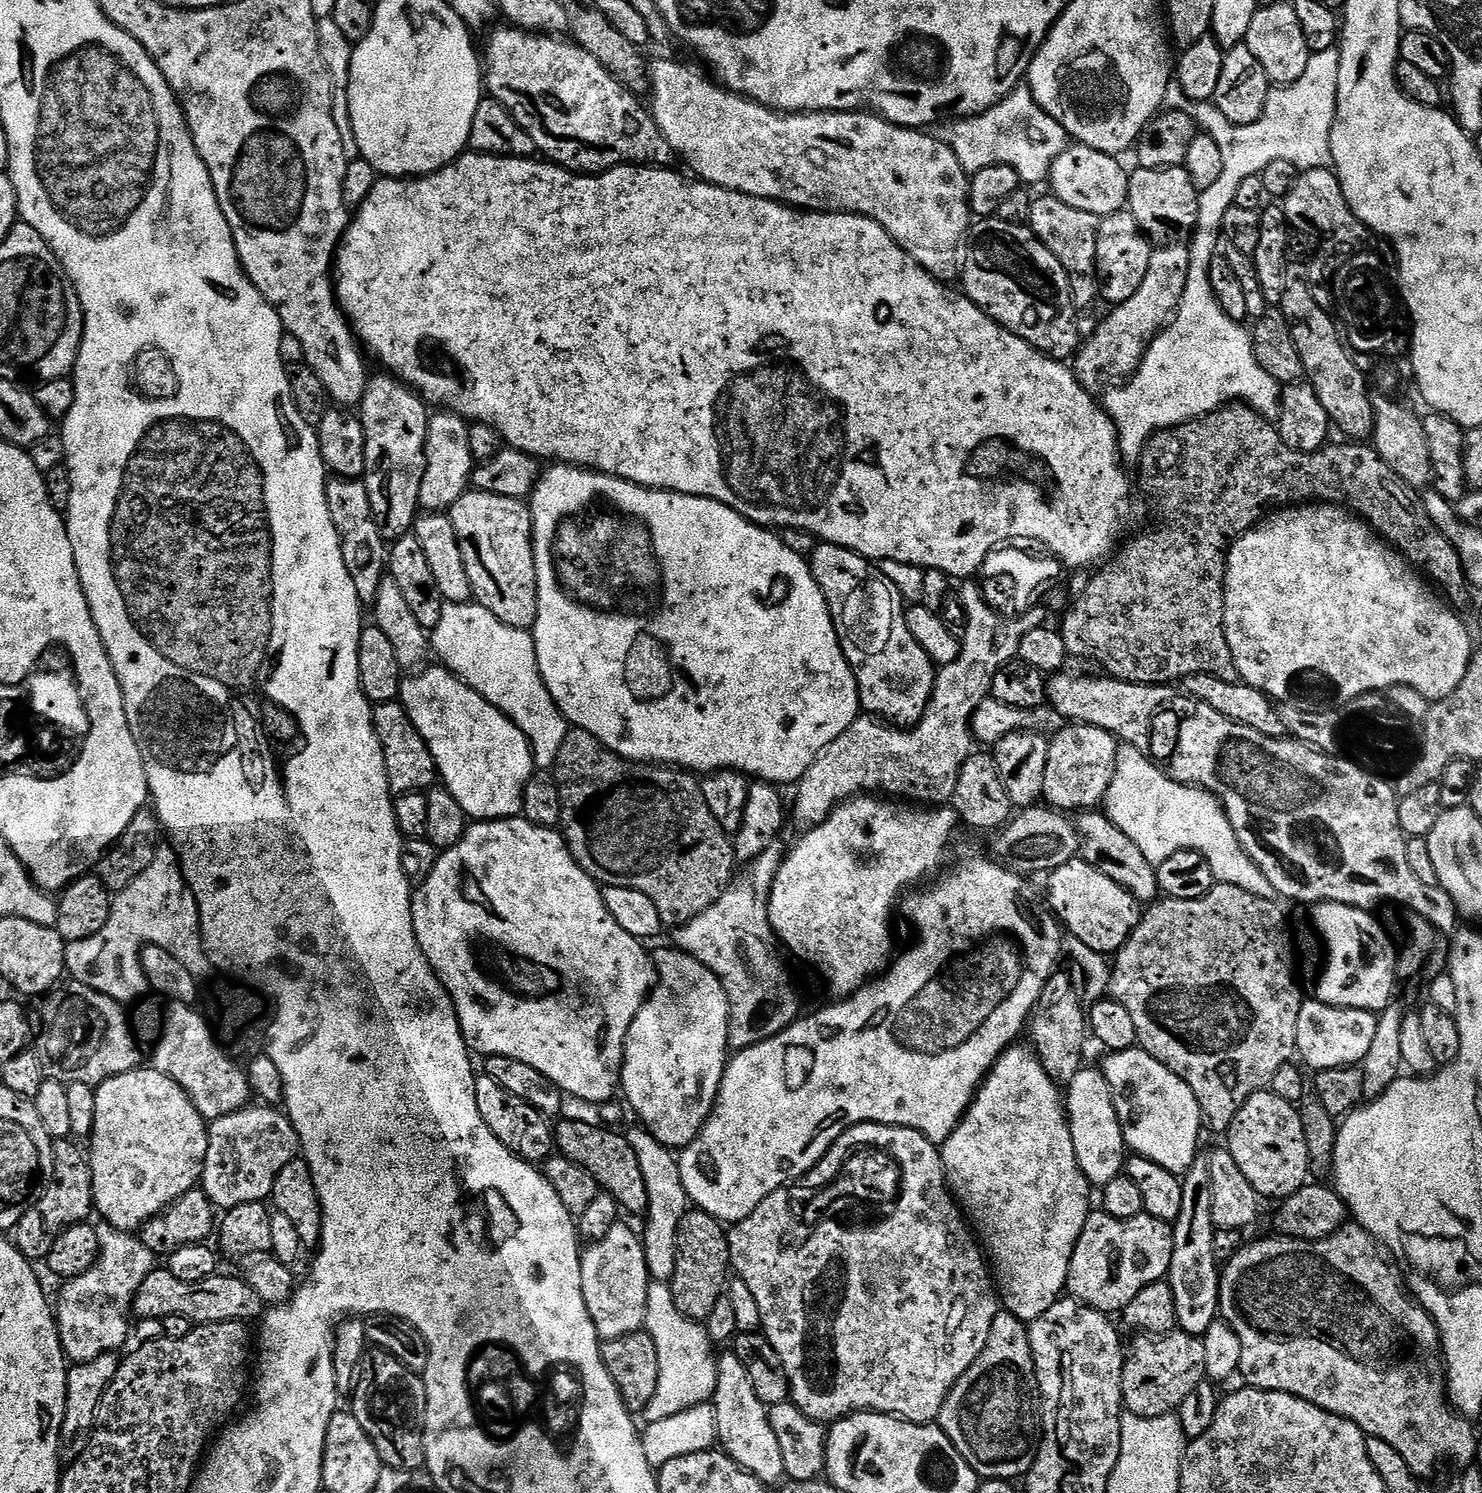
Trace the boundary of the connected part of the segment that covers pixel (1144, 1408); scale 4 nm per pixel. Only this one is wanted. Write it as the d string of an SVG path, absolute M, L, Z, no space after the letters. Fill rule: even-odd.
M1177 1330L1167 1336L1140 1334L1133 1340L1136 1341L1127 1345L1124 1357L1124 1408L1148 1419L1175 1413L1199 1384L1206 1380L1206 1346L1203 1339Z

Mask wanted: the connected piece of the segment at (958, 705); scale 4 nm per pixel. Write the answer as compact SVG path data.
M964 582L960 588L960 600L968 607L968 625L962 631L960 653L954 662L943 665L936 674L936 689L923 718L911 726L893 726L877 717L861 714L845 732L838 734L818 758L806 770L806 774L795 785L796 820L805 829L816 828L835 808L861 794L876 794L881 788L888 798L899 798L904 802L915 802L920 806L944 806L951 801L954 786L958 786L958 776L974 751L972 735L972 715L983 700L989 699L992 677L1003 671L1017 659L1020 643L1030 630L1045 627L1048 612L1044 608L1029 607L1015 618L1005 618L985 600L984 593L972 582Z

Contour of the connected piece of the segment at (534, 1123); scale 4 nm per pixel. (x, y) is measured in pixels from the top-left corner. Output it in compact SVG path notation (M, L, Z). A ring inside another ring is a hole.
M480 1074L476 1078L476 1097L478 1098L478 1114L482 1114L482 1122L490 1126L494 1138L502 1142L512 1153L527 1164L543 1165L556 1148L554 1124L549 1117L543 1116L530 1102L518 1098L518 1094L510 1094L503 1086L498 1086L494 1078Z

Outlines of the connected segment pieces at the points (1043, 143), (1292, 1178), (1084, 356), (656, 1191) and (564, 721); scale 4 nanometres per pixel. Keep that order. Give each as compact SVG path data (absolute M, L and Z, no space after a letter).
M1026 86L1014 89L990 110L949 123L944 130L942 139L954 154L958 154L958 162L962 162L965 172L971 174L986 170L991 164L1001 164L1018 170L1025 185L1040 184L1043 180L1045 183L1052 175L1058 154L1070 146L1066 130L1038 106L1034 94Z
M1261 1090L1246 1101L1228 1127L1226 1151L1234 1154L1234 1162L1238 1162L1242 1174L1246 1174L1250 1186L1254 1186L1261 1198L1269 1196L1276 1202L1283 1202L1309 1183L1308 1132L1300 1110L1297 1105L1286 1102L1286 1098Z
M1187 243L1153 247L1150 270L1146 270L1146 278L1142 278L1142 286L1138 286L1134 298L1115 305L1112 313L1093 330L1092 337L1081 343L1074 357L1075 374L1085 388L1095 389L1095 384L1103 376L1131 378L1134 375L1152 339L1175 317L1186 290L1191 253Z
M636 1126L633 1132L627 1133L627 1137L630 1146L634 1146L634 1155L638 1157L638 1166L642 1166L642 1178L646 1181L648 1225L645 1226L644 1232L642 1228L642 1239L648 1274L653 1281L668 1282L675 1272L676 1259L679 1256L679 1223L690 1209L690 1198L686 1194L682 1164L673 1149L662 1146L662 1142L658 1142L658 1138L650 1135L647 1128L643 1126Z
M475 602L445 603L442 610L442 622L438 622L438 626L430 632L430 648L434 656L440 659L437 661L443 667L455 674L466 686L482 694L482 698L490 702L490 706L502 710L502 714L506 714L506 718L510 718L510 722L514 722L514 726L518 726L518 730L526 734L537 769L548 770L555 765L558 750L562 750L562 742L566 742L566 734L570 725L568 719L560 713L560 707L554 702L550 690L546 690L538 666L536 644L532 640L531 631L506 626L506 622L494 618L490 610L486 610Z

